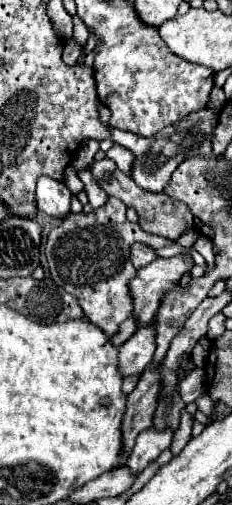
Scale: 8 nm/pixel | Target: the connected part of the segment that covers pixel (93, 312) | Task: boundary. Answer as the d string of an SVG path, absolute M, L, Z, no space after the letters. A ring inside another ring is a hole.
M109 197L103 207L91 211L89 215L69 213L59 227L51 229L45 245L51 279L69 291L79 301L85 317L109 337L119 331L119 325L133 309L127 289L129 279L137 273L133 263L129 263L131 243L144 243L153 249L173 245L159 236L141 231L137 223L127 221L125 209L125 203Z

